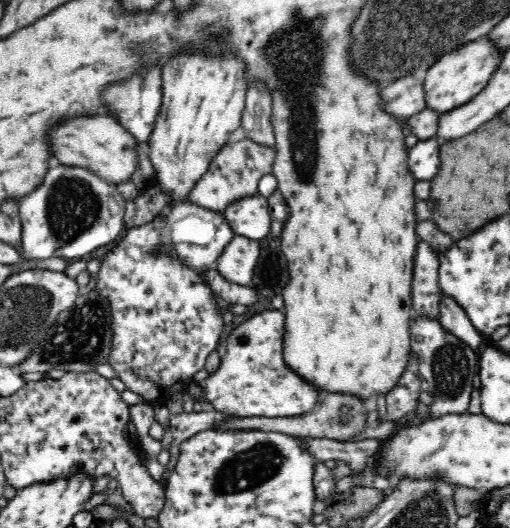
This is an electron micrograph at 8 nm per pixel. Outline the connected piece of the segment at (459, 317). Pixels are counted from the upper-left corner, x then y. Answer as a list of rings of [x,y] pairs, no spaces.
[[[441,294],[439,302],[439,323],[472,350],[482,344],[481,332],[470,322],[467,312],[447,294]]]

